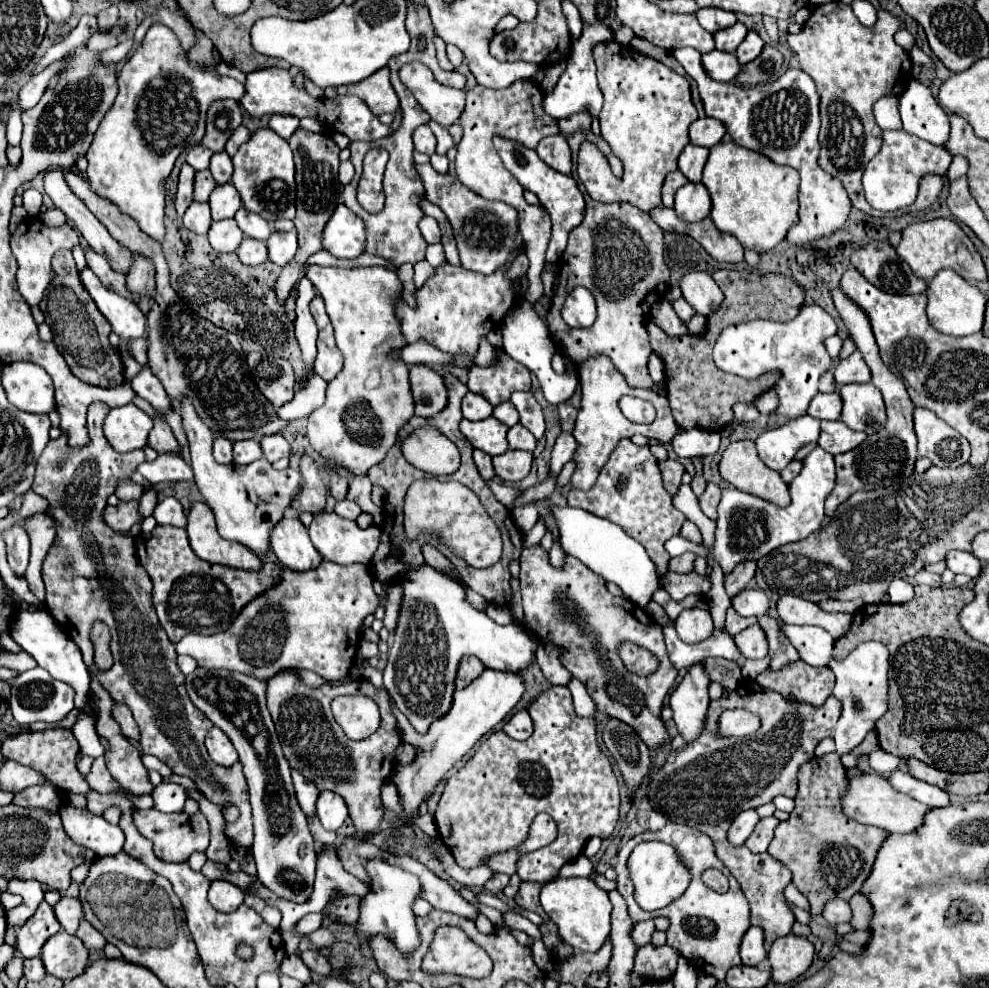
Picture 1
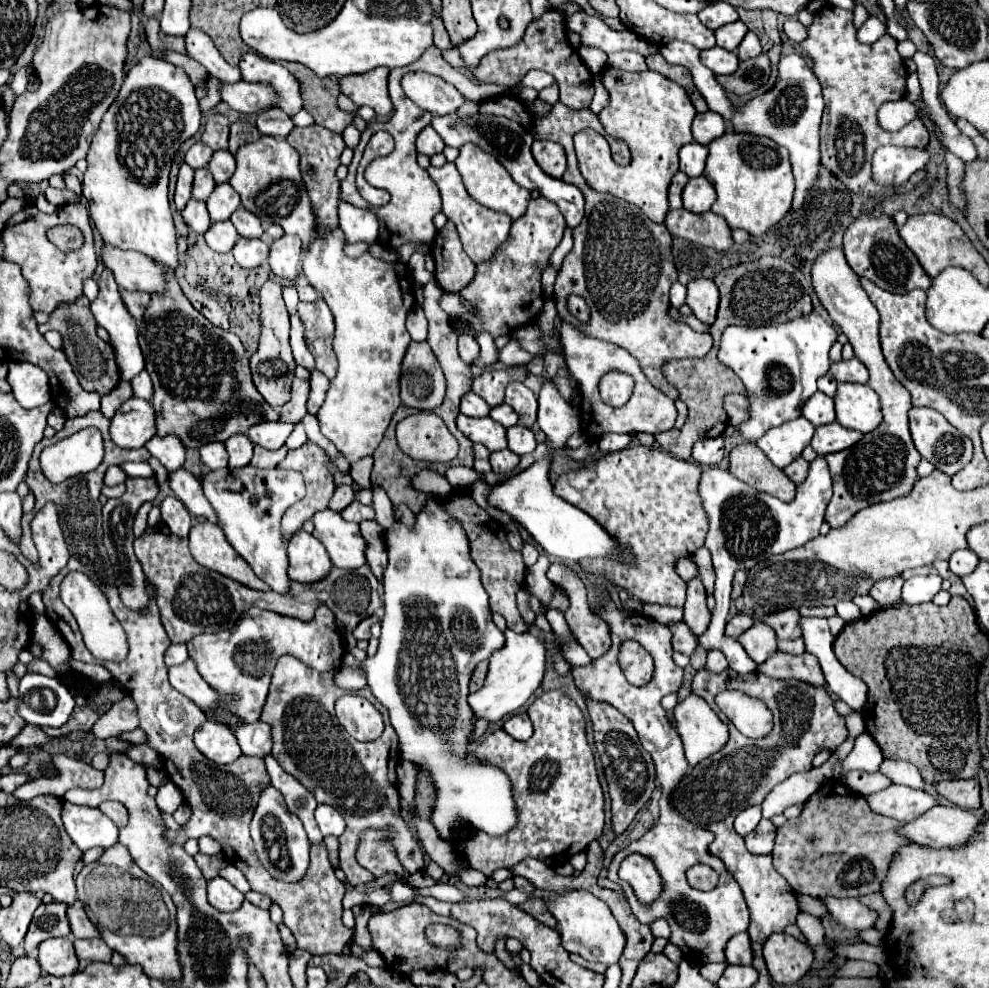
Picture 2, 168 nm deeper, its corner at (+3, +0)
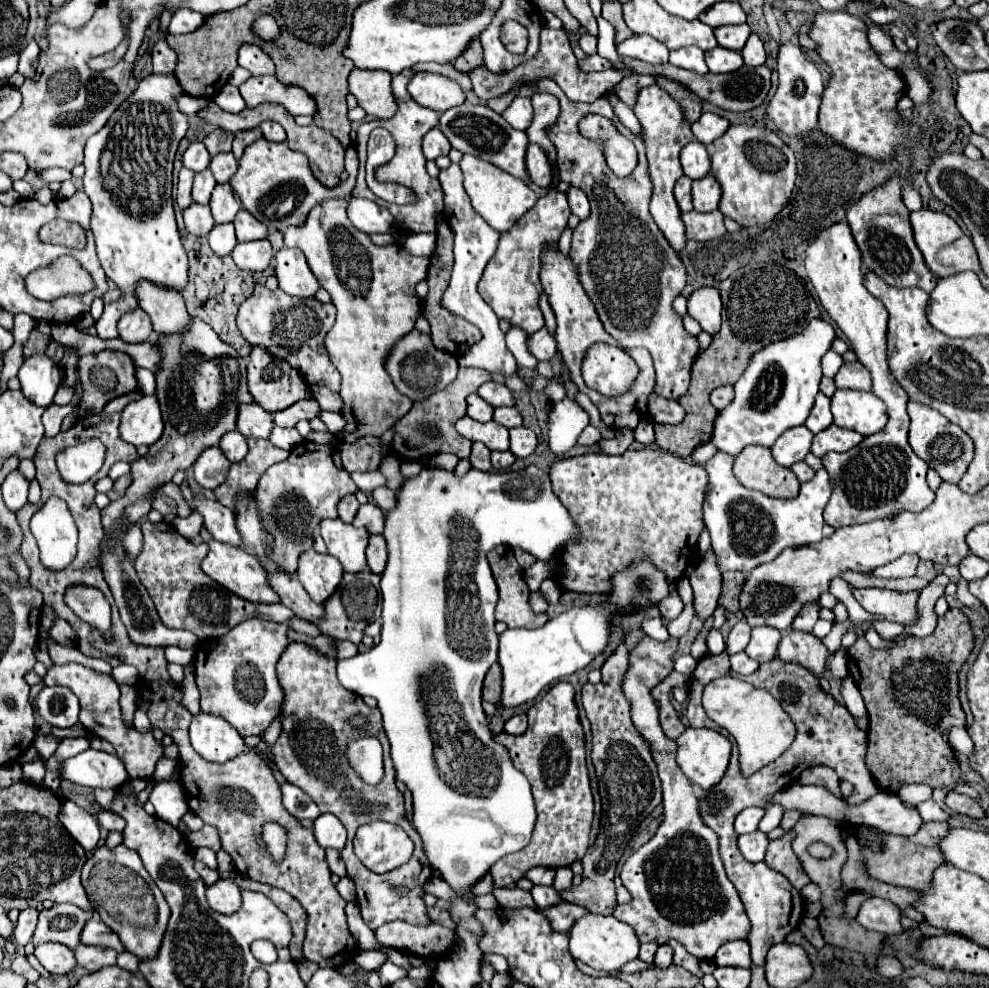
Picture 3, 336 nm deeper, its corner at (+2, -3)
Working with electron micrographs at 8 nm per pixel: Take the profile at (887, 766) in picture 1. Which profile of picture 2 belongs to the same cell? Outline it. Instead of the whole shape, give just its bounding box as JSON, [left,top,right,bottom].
[879,759,925,789]

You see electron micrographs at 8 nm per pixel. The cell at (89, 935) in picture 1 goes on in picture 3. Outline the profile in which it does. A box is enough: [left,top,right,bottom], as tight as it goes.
[76,944,116,972]

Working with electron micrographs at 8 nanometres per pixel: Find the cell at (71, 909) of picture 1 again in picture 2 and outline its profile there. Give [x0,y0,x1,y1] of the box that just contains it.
[67,907,99,939]

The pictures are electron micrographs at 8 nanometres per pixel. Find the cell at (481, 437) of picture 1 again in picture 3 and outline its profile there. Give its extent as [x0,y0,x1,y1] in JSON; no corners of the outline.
[456,416,508,450]

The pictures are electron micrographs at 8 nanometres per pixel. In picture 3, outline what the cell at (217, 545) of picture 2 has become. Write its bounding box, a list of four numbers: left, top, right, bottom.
[202,540,280,604]

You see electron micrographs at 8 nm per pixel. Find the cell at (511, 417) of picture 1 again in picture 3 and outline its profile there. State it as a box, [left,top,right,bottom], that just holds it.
[494,408,522,428]

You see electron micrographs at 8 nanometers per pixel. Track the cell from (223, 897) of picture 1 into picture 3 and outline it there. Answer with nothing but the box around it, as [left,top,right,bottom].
[206,878,242,914]

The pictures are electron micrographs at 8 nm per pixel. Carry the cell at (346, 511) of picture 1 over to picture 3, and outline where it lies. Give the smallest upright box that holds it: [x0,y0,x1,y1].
[352,502,384,534]

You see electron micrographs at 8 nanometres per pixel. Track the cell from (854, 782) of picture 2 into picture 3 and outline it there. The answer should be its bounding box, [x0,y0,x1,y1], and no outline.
[900,784,932,804]

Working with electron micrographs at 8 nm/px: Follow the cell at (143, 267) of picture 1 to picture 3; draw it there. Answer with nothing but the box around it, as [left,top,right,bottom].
[118,310,150,344]

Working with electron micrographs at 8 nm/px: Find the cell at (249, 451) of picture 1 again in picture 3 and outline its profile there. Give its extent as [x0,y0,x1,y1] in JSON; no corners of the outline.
[220,430,248,462]

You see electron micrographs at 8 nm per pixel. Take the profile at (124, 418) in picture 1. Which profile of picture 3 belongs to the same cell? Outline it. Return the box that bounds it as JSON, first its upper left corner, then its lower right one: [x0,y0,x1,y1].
[120,396,164,446]

